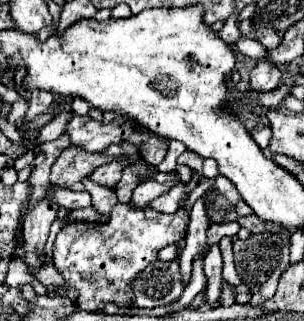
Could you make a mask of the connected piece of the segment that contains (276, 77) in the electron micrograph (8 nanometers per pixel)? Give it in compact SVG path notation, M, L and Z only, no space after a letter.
M261 60L257 62L257 66L251 70L251 88L257 92L271 92L279 86L281 80L281 72L275 64Z

